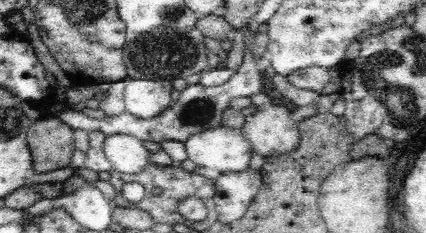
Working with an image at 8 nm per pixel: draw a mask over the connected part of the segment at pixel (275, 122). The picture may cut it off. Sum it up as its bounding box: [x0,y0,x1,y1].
[240,105,300,156]

